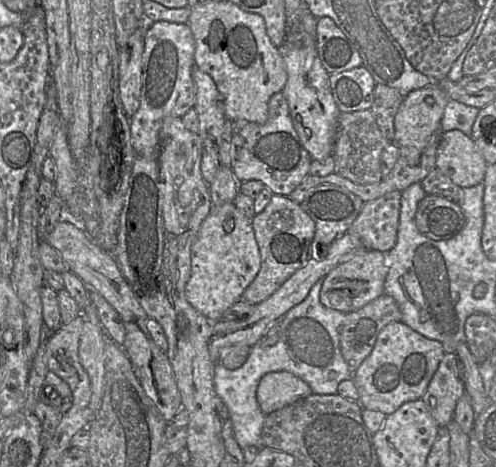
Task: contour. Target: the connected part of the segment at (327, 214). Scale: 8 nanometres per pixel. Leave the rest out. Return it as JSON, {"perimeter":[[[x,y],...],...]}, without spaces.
{"perimeter":[[[323,184],[312,188],[300,204],[315,223],[315,235],[310,247],[310,259],[324,259],[330,245],[338,237],[347,233],[360,213],[364,202],[345,188]]]}

